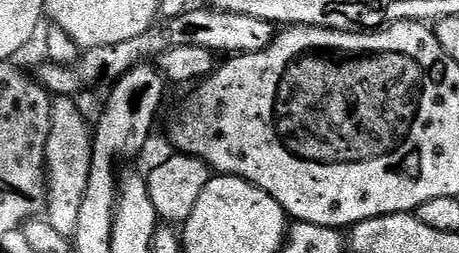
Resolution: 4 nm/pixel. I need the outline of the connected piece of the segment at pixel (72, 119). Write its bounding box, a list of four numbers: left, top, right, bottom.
[46,98,94,235]

